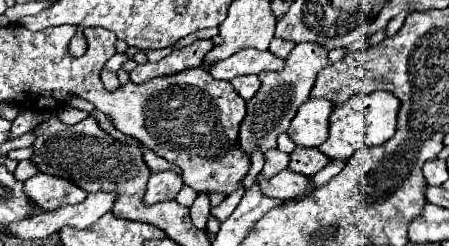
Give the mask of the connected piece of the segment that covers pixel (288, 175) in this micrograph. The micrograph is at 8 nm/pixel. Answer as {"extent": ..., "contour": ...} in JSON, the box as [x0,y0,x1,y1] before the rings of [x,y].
{"extent":[260,169,308,201],"contour":[[[284,169],[278,175],[260,181],[260,191],[266,197],[274,197],[274,199],[280,199],[280,201],[300,197],[306,187],[308,187],[308,177],[298,175],[290,169]]]}

